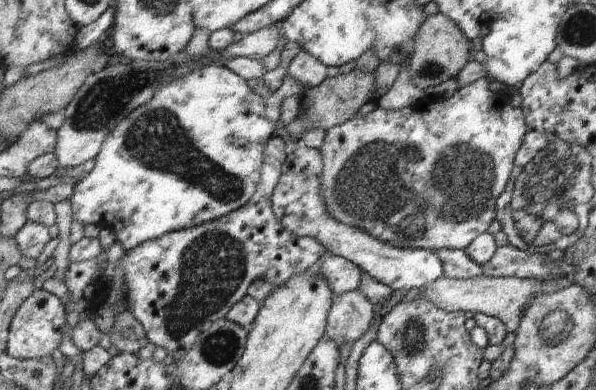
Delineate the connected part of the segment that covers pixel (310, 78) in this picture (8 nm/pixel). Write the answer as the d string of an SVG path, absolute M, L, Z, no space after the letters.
M301 48L301 52L291 60L291 66L287 68L287 76L299 80L307 92L325 82L327 66L323 62L319 62L311 52Z

